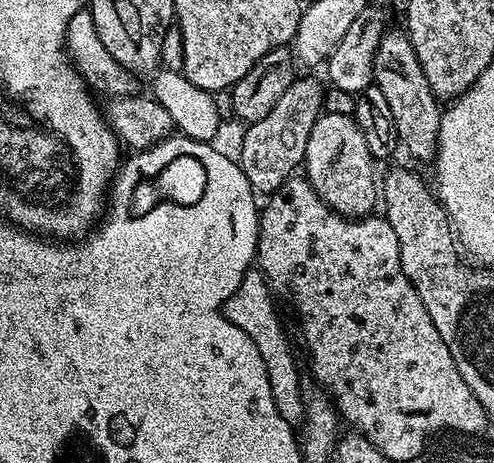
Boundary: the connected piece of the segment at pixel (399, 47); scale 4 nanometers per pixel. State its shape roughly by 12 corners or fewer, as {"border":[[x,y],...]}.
{"border":[[385,31],[373,79],[403,149],[433,161],[442,108],[410,38]]}

